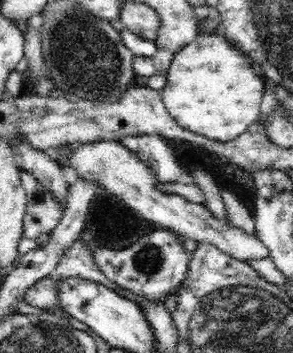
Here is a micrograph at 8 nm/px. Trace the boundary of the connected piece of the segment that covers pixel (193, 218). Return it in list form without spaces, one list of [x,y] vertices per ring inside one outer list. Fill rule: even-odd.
[[[108,141],[73,146],[76,155],[73,157],[72,165],[75,165],[78,175],[96,177],[104,189],[113,191],[115,195],[125,199],[125,203],[137,209],[145,219],[159,223],[161,227],[165,227],[165,230],[171,229],[178,236],[193,239],[199,244],[213,246],[226,256],[240,262],[261,261],[265,257],[270,257],[270,249],[256,233],[249,235],[243,229],[233,226],[225,217],[217,217],[205,206],[205,203],[191,203],[184,196],[165,195],[157,191],[154,186],[157,182],[155,176],[122,143]]]

